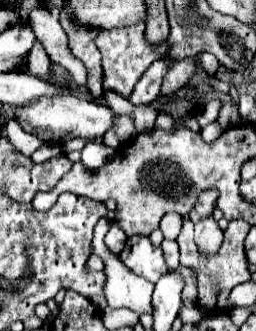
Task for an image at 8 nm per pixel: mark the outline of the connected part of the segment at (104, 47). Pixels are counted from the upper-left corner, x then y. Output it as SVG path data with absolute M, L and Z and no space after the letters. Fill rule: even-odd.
M137 23L131 27L123 27L123 29L111 29L111 31L101 31L97 37L97 47L103 55L103 69L105 69L105 91L117 91L121 97L129 97L133 93L133 87L137 85L137 81L141 79L141 75L147 71L147 67L155 61L161 59L167 51L169 45L161 45L161 47L151 47L145 43L143 39L143 31L145 31L145 23Z

